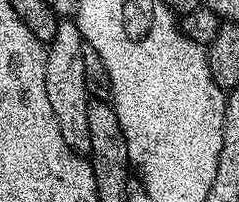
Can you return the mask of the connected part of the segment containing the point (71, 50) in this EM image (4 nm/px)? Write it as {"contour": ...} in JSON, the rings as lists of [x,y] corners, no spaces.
{"contour":[[[58,21],[53,41],[48,43],[45,52],[45,83],[47,84],[47,98],[51,100],[51,108],[57,117],[65,142],[78,151],[89,142],[89,124],[91,117],[87,108],[91,101],[87,88],[87,76],[83,76],[83,52],[85,38],[79,32],[76,21]]]}

